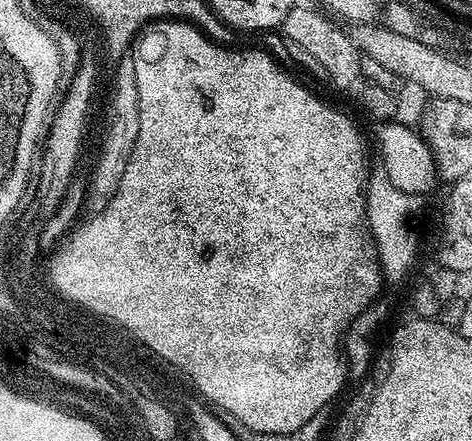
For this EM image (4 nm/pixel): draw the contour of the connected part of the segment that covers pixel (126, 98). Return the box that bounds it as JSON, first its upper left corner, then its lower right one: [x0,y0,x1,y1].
[84,54,140,215]

